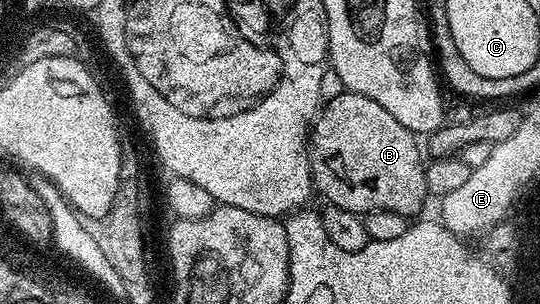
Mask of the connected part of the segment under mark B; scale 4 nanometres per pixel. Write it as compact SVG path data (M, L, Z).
M344 91L340 95L336 95L336 99L325 102L319 108L318 115L314 119L314 124L310 130L308 138L308 152L310 154L310 175L312 185L315 190L318 189L324 196L330 200L329 204L335 209L343 209L349 213L359 215L367 215L374 212L394 212L396 215L410 219L422 209L422 200L427 200L428 194L426 191L426 165L422 161L422 153L418 150L419 138L410 130L406 129L400 123L396 123L396 119L392 119L392 115L388 115L388 111L384 111L384 107L380 107L380 103L376 103L376 99L368 99L368 95L360 95L359 93L351 93Z

